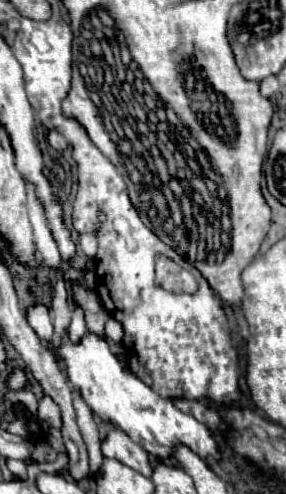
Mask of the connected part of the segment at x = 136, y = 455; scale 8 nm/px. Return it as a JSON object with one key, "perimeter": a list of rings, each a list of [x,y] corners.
{"perimeter":[[[111,429],[109,435],[103,439],[101,447],[103,447],[103,457],[117,459],[117,461],[125,463],[127,467],[139,471],[145,477],[153,475],[153,465],[149,461],[149,453],[141,445],[131,441],[121,429]]]}

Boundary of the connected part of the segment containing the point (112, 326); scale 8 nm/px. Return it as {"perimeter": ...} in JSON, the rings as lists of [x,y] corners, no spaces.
{"perimeter":[[[109,317],[109,321],[105,323],[105,337],[107,337],[109,341],[115,341],[115,343],[121,343],[121,339],[123,339],[121,323],[115,321],[113,317]]]}

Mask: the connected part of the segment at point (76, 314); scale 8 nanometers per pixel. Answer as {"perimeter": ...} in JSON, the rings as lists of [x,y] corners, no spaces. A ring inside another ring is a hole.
{"perimeter":[[[77,305],[73,311],[73,321],[69,325],[69,335],[71,341],[79,341],[83,335],[87,333],[87,325],[85,325],[85,311]]]}

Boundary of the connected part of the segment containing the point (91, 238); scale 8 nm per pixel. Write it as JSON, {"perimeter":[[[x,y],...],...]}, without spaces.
{"perimeter":[[[91,233],[81,235],[79,245],[81,245],[81,249],[85,251],[85,255],[87,255],[87,257],[93,257],[93,255],[97,253],[97,237],[95,237],[95,235],[91,235]]]}

